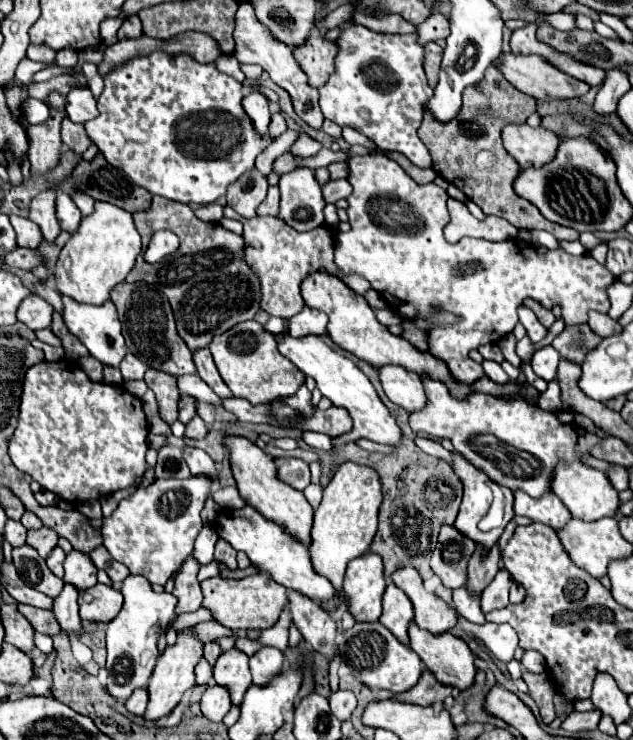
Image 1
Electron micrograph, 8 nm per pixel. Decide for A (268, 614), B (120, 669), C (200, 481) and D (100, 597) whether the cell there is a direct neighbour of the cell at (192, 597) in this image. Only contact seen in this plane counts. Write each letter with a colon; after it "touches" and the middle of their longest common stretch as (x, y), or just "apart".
A: touches (202, 593)
B: touches (176, 603)
C: touches (182, 563)
D: apart

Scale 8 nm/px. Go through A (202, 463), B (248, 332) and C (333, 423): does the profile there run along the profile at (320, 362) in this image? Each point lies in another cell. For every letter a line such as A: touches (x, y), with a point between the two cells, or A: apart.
A: apart
B: touches (290, 360)
C: touches (348, 414)

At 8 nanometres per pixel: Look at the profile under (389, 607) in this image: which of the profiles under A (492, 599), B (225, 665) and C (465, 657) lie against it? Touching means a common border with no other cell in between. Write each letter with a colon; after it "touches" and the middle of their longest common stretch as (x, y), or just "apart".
A: apart
B: apart
C: touches (408, 633)

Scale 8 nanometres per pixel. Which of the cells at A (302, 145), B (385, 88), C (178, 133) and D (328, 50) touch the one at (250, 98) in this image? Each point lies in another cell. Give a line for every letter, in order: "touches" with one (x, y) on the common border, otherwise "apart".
A: apart
B: apart
C: touches (249, 115)
D: apart

